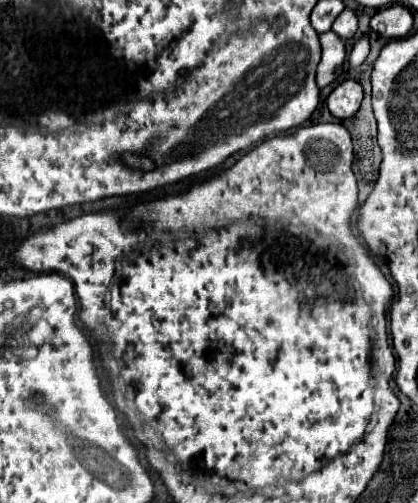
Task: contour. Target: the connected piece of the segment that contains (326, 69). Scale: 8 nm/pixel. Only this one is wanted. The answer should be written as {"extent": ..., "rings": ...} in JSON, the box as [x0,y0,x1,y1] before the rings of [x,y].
{"extent":[317,31,345,87],"rings":[[[333,31],[319,35],[319,39],[321,39],[321,47],[323,47],[323,57],[321,57],[321,63],[317,67],[317,85],[327,87],[343,73],[345,43]]]}

